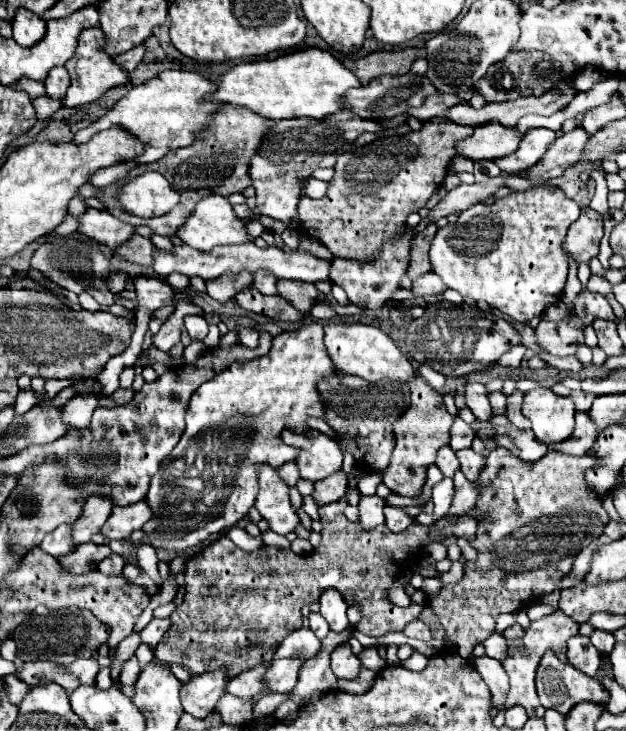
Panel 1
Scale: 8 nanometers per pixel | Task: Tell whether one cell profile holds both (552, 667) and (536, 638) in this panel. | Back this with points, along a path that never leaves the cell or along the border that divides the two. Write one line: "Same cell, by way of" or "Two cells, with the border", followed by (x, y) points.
Two cells, with the border (538, 696), (535, 679), (538, 666), (544, 654), (547, 651), (552, 651), (561, 662), (568, 662)

